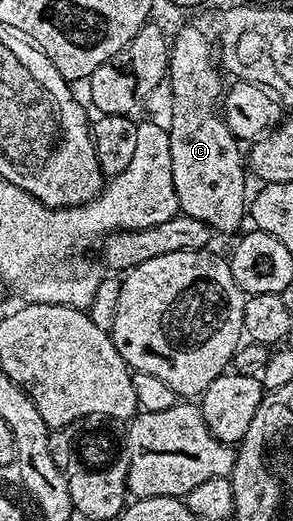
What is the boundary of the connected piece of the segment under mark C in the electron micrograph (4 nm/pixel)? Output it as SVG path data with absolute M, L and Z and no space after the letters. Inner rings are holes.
M183 27L177 39L172 39L169 51L167 81L174 106L168 130L171 176L182 215L202 221L210 231L236 235L242 229L241 221L247 218L245 170L241 167L238 139L225 127L222 115L213 114L213 105L218 105L223 94L223 74L211 55L210 41L198 27L197 30Z

